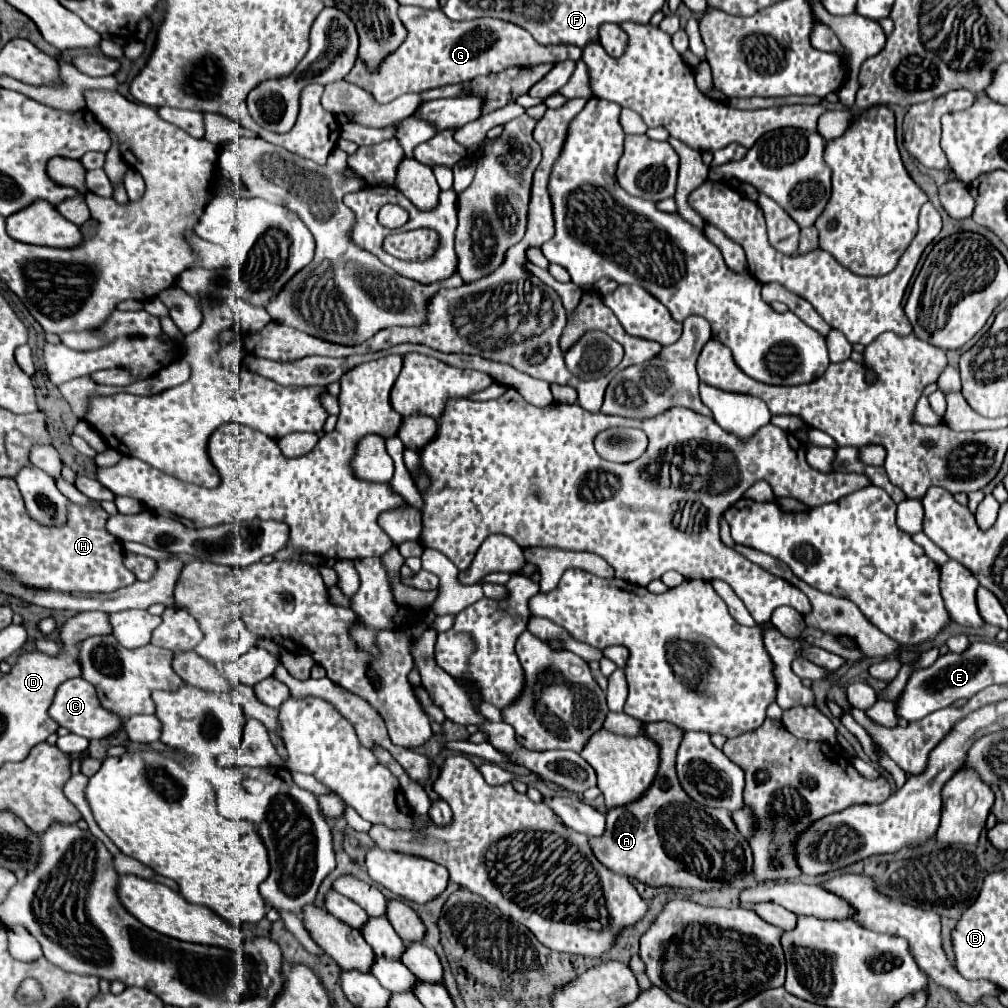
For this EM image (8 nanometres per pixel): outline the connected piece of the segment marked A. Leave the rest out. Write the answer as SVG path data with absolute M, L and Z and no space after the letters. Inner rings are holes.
M650 722L644 732L660 744L658 774L650 790L638 802L614 808L606 814L606 834L602 838L590 838L590 848L598 862L610 872L636 878L648 886L688 888L696 892L730 886L734 878L750 874L752 850L748 840L742 838L734 826L730 812L694 802L676 778L676 750L684 730L672 722ZM658 822L664 822L664 842L658 832Z

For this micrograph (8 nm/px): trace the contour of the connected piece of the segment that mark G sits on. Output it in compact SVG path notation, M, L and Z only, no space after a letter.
M400 6L398 16L408 30L404 44L394 54L390 54L376 72L368 72L358 60L346 76L348 82L370 92L380 104L388 104L406 92L422 92L444 84L460 84L482 74L502 72L510 66L536 66L546 62L556 64L568 58L582 58L582 50L578 46L542 46L524 28L504 20L478 18L470 22L456 22L446 18L442 10L422 10L418 6Z

